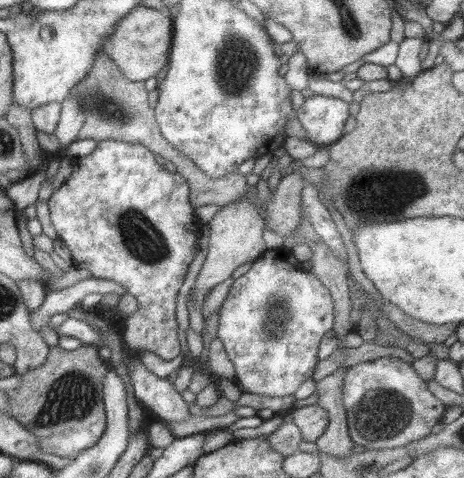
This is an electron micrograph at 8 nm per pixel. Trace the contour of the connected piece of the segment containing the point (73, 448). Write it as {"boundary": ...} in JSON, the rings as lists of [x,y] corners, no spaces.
{"boundary":[[[83,344],[76,350],[56,345],[50,348],[48,358],[40,368],[22,374],[22,385],[7,392],[10,400],[7,414],[32,432],[41,452],[74,460],[104,434],[103,388],[111,365],[100,357],[98,351],[96,345]]]}

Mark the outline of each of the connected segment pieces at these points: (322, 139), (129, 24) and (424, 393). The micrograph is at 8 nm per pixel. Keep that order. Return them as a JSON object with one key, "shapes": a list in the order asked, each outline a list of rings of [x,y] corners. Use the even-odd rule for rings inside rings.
{"shapes":[[[[307,93],[296,117],[305,130],[307,140],[318,146],[335,143],[343,135],[346,121],[350,118],[348,104],[333,96]]],[[[137,5],[122,17],[112,35],[102,41],[102,50],[128,80],[142,81],[156,76],[170,57],[173,39],[173,18],[148,6]]],[[[392,355],[350,367],[342,394],[350,438],[354,444],[374,450],[402,448],[422,440],[431,434],[434,424],[443,420],[447,407],[430,392],[428,382],[414,370],[411,363]]]]}

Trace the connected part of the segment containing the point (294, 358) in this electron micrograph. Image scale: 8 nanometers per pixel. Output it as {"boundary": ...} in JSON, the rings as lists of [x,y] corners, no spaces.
{"boundary":[[[284,246],[277,248],[267,248],[258,259],[252,264],[252,268],[244,275],[233,280],[230,290],[224,299],[223,305],[219,308],[219,319],[217,326],[217,338],[223,342],[229,361],[234,365],[235,378],[233,381],[240,387],[242,392],[258,394],[276,398],[281,396],[293,395],[298,387],[305,381],[312,378],[316,364],[318,364],[319,344],[322,337],[334,328],[334,303],[330,291],[326,285],[313,273],[303,270],[302,263],[293,255],[292,250],[287,250]]]}

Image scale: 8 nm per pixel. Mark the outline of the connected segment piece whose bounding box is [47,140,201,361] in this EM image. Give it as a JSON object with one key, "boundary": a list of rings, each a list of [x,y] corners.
{"boundary":[[[101,140],[94,151],[84,157],[75,157],[72,159],[72,168],[70,177],[59,188],[55,189],[51,197],[47,200],[50,210],[51,221],[57,230],[57,236],[60,237],[69,248],[72,254],[73,267],[88,270],[96,278],[107,278],[121,284],[127,292],[140,304],[140,309],[135,313],[124,315],[123,321],[126,324],[122,343],[130,350],[134,351],[141,347],[157,354],[162,360],[172,360],[181,352],[180,341],[178,340],[178,326],[176,323],[176,296],[178,290],[184,282],[184,277],[189,270],[192,262],[197,255],[197,240],[201,223],[198,221],[195,210],[190,206],[189,194],[190,187],[188,181],[177,171],[170,173],[168,166],[162,166],[154,159],[154,153],[142,144],[128,143],[120,140]]]}

